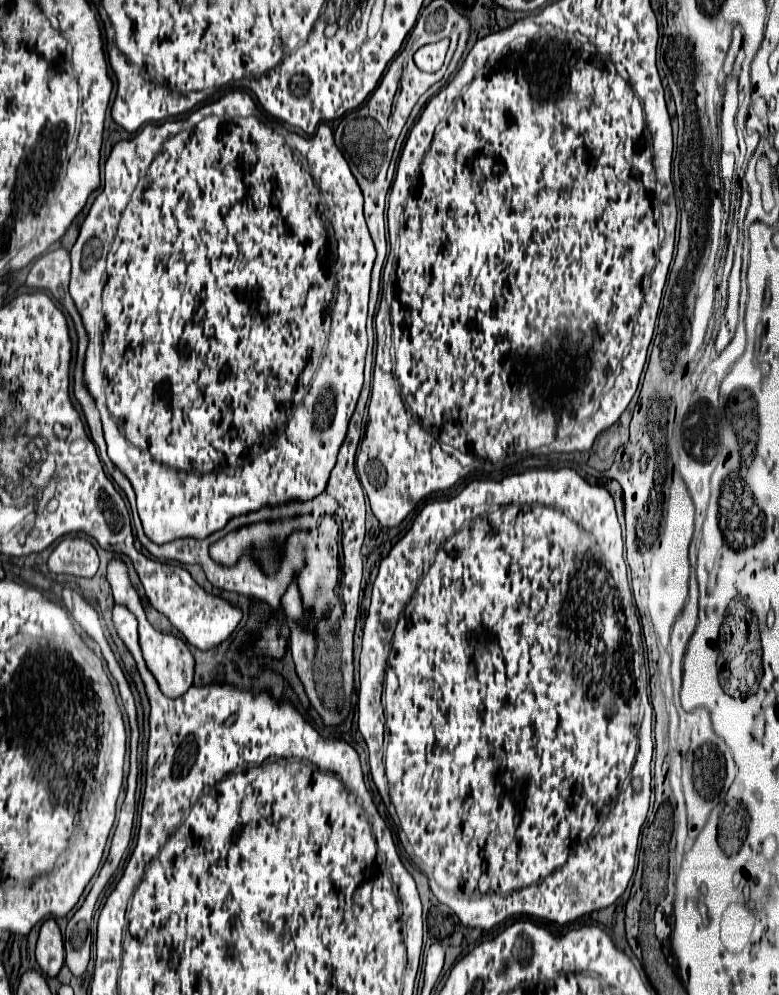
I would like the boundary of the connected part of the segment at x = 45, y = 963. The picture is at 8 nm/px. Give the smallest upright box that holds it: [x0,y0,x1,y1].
[35,920,63,978]

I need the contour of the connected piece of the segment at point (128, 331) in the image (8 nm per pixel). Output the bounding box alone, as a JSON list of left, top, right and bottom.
[69,106,376,544]

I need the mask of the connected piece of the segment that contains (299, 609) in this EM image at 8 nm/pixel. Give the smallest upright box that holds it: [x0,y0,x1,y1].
[283,582,303,622]

